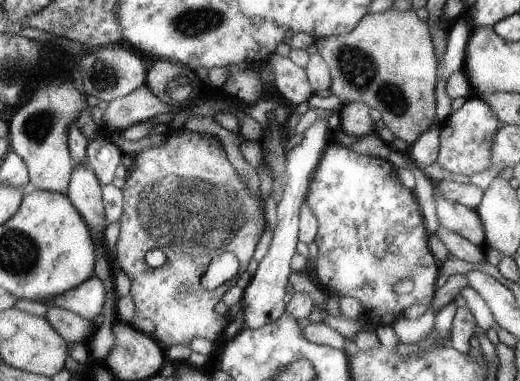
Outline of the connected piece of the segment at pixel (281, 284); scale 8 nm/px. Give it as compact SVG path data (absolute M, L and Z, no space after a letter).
M318 119L302 133L301 143L286 152L286 168L284 169L286 182L283 198L277 204L277 228L273 232L273 241L267 255L259 262L259 268L251 277L242 297L246 329L262 328L281 319L286 312L285 295L289 276L294 272L291 268L291 258L296 253L298 243L300 211L306 202L313 172L329 144L328 130L328 122L325 119Z

